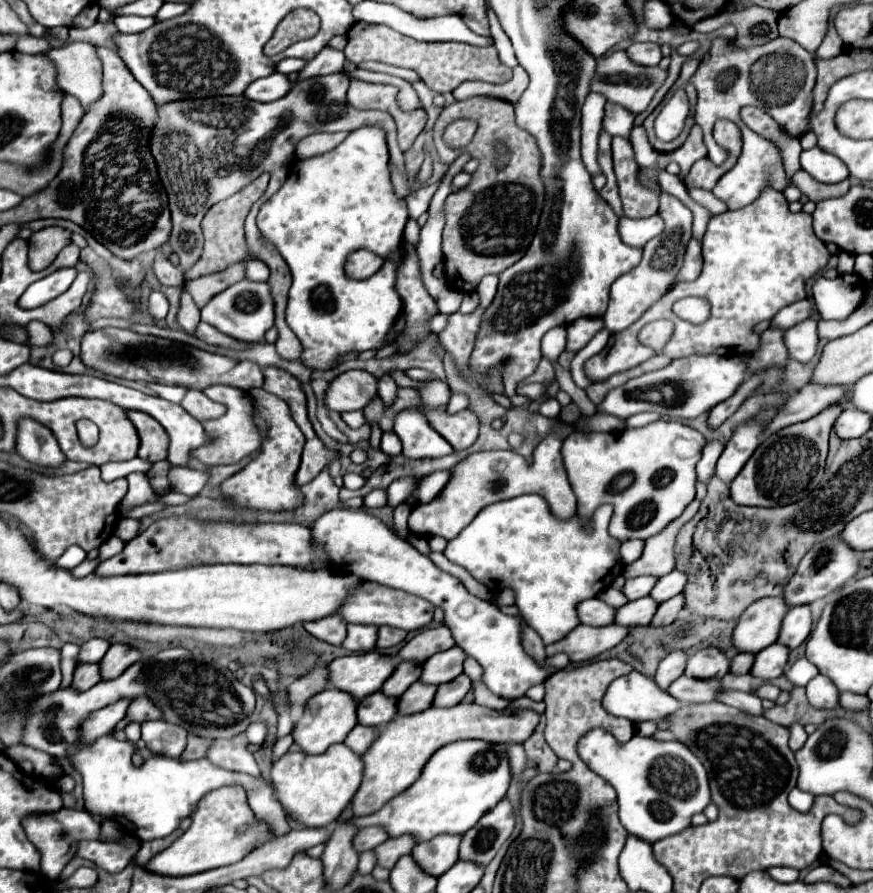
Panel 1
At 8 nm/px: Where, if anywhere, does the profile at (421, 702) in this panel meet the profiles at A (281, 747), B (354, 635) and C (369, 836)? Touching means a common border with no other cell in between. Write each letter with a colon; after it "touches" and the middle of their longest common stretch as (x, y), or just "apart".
A: apart
B: apart
C: apart

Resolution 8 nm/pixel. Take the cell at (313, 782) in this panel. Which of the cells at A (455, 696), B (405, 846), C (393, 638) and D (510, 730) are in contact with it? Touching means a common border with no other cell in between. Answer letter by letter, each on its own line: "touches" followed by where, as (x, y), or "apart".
A: apart
B: apart
C: apart
D: touches (361, 779)

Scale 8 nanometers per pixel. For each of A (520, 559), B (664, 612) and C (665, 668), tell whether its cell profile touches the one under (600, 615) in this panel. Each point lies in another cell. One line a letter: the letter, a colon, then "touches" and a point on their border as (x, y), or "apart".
A: touches (577, 607)
B: apart
C: apart

